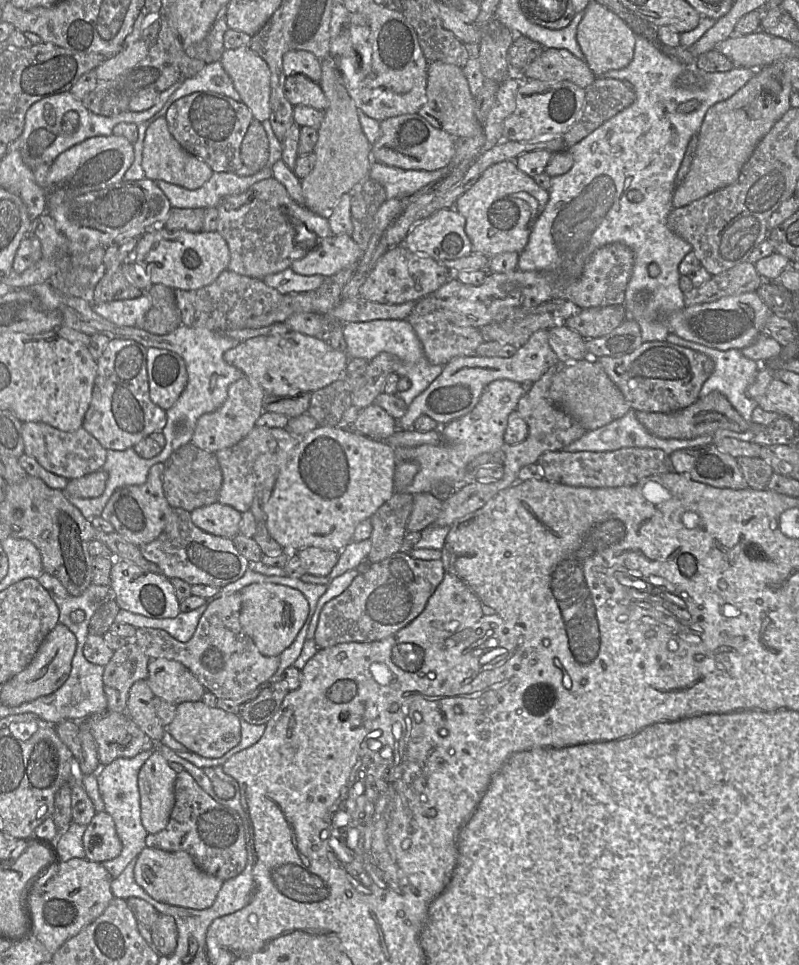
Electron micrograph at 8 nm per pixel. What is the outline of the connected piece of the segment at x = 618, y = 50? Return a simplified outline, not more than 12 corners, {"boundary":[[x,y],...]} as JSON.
{"boundary":[[590,1],[576,40],[595,77],[626,67],[636,34]]}

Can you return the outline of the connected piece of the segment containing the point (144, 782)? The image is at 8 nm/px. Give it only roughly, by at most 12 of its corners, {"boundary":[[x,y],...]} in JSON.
{"boundary":[[159,746],[138,774],[149,834],[169,822],[176,777]]}

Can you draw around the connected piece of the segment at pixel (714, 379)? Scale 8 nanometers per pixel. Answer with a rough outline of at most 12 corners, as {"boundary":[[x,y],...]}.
{"boundary":[[670,333],[667,342],[715,364],[699,398],[717,391],[749,424],[758,406],[747,388],[759,363],[739,349],[718,350]]}

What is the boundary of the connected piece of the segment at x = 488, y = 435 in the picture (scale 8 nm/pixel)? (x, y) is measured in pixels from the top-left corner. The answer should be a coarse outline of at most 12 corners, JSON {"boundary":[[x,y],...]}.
{"boundary":[[501,379],[441,426],[437,445],[396,447],[419,471],[406,493],[470,480],[477,456],[503,451],[524,390]]}

